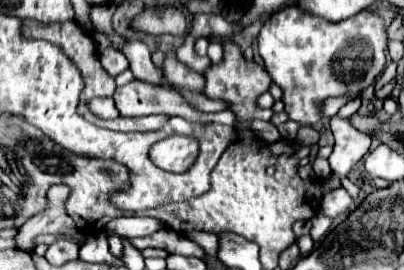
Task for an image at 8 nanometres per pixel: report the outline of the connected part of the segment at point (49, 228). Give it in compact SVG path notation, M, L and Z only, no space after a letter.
M54 184L46 192L46 208L34 214L24 222L24 226L18 230L16 246L20 250L30 252L34 248L32 240L38 234L66 234L72 236L78 244L84 242L84 236L76 228L74 220L66 214L66 200L70 196L70 188L66 184Z

